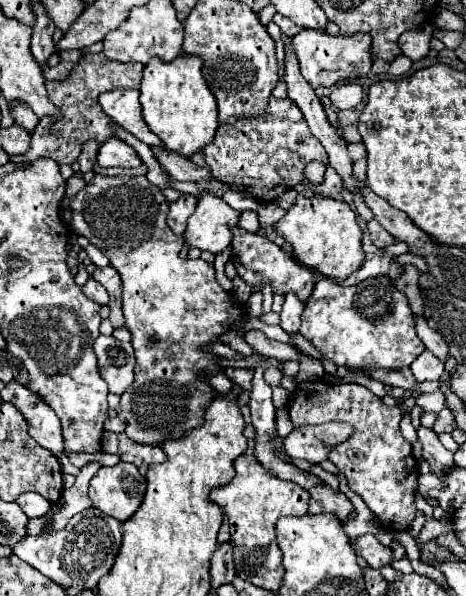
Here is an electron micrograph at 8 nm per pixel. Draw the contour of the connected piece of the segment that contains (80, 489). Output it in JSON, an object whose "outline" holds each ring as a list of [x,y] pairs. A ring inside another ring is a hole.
{"outline":[[[92,461],[92,463],[86,463],[86,465],[80,469],[80,473],[76,475],[76,485],[62,491],[64,509],[62,509],[60,513],[56,513],[54,523],[50,525],[50,531],[44,531],[44,533],[60,531],[62,525],[66,525],[70,517],[74,517],[74,513],[80,513],[82,509],[88,509],[88,507],[92,505],[90,499],[88,499],[88,483],[90,483],[92,475],[94,475],[100,467],[102,467],[100,463]]]}

